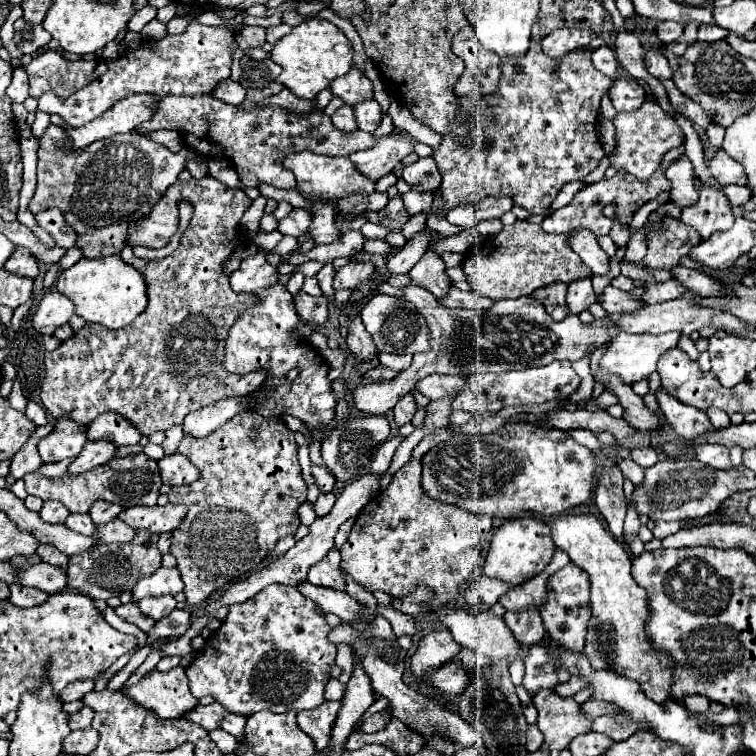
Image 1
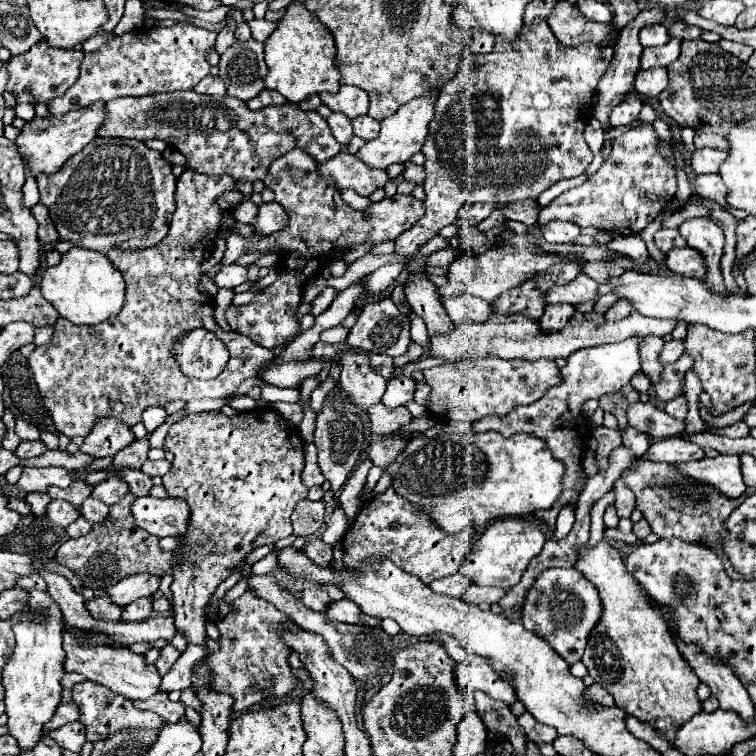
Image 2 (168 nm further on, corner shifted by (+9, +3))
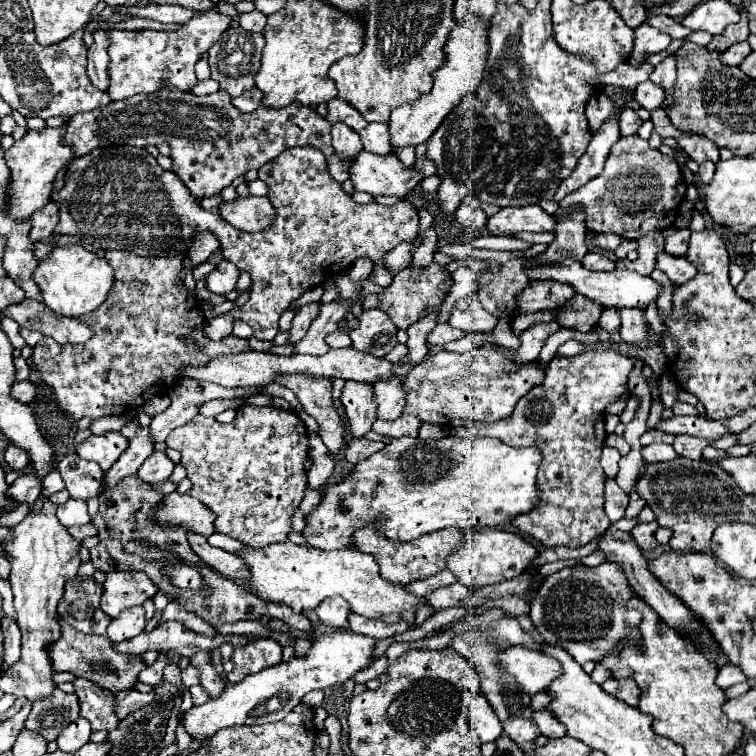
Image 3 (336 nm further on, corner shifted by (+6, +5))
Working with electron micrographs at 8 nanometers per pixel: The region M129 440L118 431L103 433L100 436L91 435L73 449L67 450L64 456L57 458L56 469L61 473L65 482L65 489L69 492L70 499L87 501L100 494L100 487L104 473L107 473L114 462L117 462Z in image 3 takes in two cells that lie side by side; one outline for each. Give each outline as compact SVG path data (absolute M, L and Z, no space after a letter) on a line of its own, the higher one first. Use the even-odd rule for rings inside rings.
M118 431L103 433L100 436L91 435L80 444L73 447L79 457L95 461L104 473L107 473L114 462L117 462L129 440Z
M71 449L57 458L56 469L61 473L70 499L87 501L100 494L104 471L97 462L84 460Z

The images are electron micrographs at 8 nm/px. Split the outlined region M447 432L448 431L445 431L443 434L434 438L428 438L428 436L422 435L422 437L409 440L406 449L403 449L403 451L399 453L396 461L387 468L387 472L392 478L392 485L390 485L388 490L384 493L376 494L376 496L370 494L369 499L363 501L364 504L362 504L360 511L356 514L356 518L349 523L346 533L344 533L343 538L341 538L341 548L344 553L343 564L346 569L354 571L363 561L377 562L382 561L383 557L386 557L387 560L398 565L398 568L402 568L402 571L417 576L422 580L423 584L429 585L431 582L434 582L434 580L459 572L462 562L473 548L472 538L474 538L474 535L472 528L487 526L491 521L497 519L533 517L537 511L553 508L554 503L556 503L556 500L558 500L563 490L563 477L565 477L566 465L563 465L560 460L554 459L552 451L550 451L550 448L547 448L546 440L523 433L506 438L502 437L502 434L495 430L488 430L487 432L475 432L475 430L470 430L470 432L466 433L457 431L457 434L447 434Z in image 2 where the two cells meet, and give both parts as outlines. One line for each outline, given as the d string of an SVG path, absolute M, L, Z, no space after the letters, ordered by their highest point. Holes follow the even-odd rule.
M495 430L457 431L457 434L447 432L434 438L422 435L409 440L406 449L387 468L392 486L399 496L429 512L431 520L442 527L443 531L455 533L467 528L487 526L497 519L533 517L537 511L553 508L563 490L566 465L554 459L546 440L523 433L506 438Z
M392 485L382 494L370 494L363 503L341 538L343 564L350 571L354 571L363 561L377 562L386 557L402 571L417 576L423 584L429 585L434 580L459 572L462 562L473 548L472 528L455 533L443 531L431 520L429 512L403 499Z

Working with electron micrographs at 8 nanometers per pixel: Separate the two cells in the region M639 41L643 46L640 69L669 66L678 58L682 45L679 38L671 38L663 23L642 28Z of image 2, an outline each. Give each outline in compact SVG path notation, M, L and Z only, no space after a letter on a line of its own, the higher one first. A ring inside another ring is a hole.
M663 23L651 24L642 28L639 33L639 41L643 47L660 47L671 39L668 27Z
M671 38L660 47L643 47L640 69L667 67L676 60L681 51L682 40Z

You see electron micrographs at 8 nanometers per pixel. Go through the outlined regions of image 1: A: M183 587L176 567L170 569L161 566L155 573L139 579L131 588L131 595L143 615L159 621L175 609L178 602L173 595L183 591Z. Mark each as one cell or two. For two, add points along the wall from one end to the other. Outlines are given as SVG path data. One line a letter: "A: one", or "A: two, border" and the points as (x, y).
A: two, border (172, 595), (147, 596), (138, 603)

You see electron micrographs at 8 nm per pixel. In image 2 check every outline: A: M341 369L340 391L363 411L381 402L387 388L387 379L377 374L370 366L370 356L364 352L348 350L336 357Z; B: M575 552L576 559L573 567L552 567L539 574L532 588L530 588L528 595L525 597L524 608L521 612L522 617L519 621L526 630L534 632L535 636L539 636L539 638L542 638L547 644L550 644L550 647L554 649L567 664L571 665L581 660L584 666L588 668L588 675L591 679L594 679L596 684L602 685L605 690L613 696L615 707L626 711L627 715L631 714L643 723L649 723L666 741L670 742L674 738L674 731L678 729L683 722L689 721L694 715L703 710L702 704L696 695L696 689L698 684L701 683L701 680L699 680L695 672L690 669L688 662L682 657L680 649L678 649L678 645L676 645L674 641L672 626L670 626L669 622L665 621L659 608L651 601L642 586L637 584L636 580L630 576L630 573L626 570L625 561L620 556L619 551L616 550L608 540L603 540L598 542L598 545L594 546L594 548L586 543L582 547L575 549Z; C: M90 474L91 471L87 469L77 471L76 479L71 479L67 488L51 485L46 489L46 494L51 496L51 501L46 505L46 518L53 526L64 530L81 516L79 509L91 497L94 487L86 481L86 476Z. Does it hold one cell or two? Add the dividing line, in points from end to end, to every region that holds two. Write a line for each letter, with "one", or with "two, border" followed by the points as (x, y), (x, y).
A: one
B: two, border (573, 567), (594, 586), (601, 604), (601, 613), (587, 636), (581, 659)
C: two, border (51, 499), (65, 499), (78, 509)

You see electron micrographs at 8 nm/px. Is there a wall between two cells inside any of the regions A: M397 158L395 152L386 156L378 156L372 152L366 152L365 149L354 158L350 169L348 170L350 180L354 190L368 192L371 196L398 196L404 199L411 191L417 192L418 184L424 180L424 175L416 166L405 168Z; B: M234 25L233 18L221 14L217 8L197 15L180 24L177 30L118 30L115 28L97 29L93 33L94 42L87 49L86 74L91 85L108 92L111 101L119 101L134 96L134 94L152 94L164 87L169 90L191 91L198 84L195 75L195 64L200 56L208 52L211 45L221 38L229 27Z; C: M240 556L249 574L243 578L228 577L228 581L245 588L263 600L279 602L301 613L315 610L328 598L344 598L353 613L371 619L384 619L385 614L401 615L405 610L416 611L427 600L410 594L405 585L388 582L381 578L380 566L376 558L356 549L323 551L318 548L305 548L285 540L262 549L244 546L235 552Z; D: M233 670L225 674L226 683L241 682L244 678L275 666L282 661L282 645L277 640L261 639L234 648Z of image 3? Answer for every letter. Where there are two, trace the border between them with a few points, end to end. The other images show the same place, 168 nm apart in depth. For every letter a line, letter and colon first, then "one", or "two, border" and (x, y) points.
A: one
B: two, border (108, 29), (106, 53), (108, 55), (107, 72), (109, 82), (107, 90)
C: one
D: one

